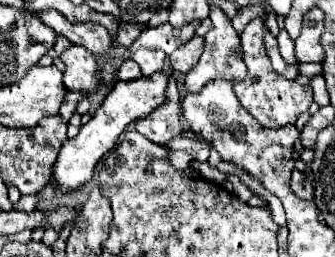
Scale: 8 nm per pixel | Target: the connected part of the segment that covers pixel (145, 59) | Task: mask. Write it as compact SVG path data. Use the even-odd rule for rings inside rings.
M140 48L140 50L132 52L132 56L134 56L134 60L140 64L142 76L152 76L152 74L164 70L164 52Z

